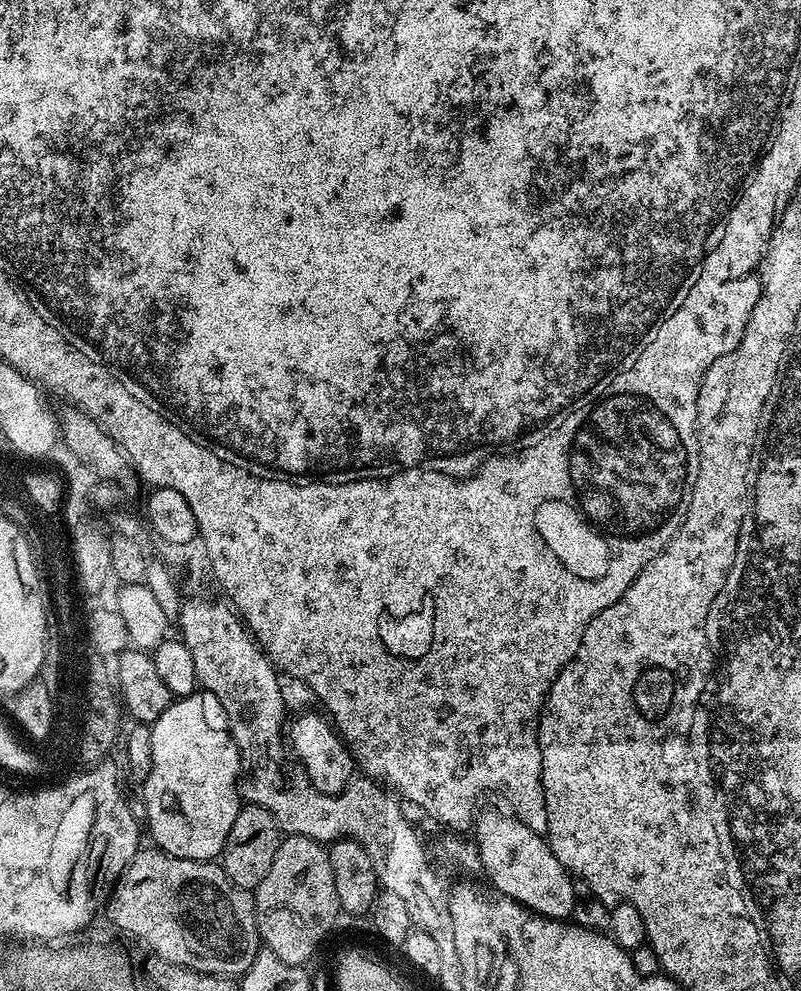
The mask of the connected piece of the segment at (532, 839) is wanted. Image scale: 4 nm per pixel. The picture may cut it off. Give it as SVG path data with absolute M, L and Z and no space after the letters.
M484 812L474 820L474 847L480 856L482 872L488 875L487 883L531 912L549 916L551 920L567 921L578 899L572 885L572 873L554 858L552 847L543 835L530 830L530 826L516 819L515 815L507 815Z

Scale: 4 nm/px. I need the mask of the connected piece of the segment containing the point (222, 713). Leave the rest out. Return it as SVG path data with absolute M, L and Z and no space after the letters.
M197 690L188 696L173 699L172 705L151 725L154 758L150 774L142 781L144 812L152 831L155 847L172 856L187 860L215 861L223 853L230 826L238 818L242 796L238 791L240 751L228 731L228 711L214 698L214 694Z

